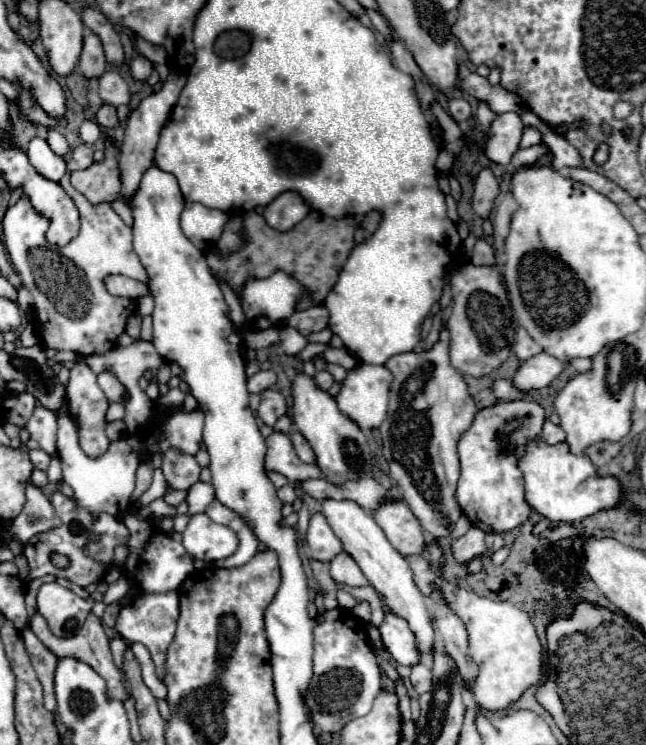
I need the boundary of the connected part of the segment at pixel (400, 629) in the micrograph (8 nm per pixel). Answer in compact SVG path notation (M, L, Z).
M391 612L385 614L381 626L381 640L385 650L403 666L413 666L419 662L419 652L415 648L413 632L409 630L407 622L401 620L399 616L393 616Z

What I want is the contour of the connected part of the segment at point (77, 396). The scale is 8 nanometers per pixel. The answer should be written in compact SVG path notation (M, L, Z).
M75 364L71 368L71 378L67 386L67 406L69 406L69 416L77 420L79 424L79 446L87 456L101 456L105 448L109 446L109 438L105 436L105 410L107 410L107 398L103 390L97 386L97 376L85 368L85 364Z

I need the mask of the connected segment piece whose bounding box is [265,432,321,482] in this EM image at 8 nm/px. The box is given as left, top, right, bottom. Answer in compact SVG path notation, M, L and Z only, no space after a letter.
M273 432L265 438L267 452L265 452L265 470L279 472L289 478L289 482L307 480L307 478L321 478L315 464L301 464L297 454L293 452L293 444L289 436Z

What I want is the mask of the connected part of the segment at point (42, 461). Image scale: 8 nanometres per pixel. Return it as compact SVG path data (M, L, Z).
M41 448L29 450L29 458L31 458L33 466L35 466L35 468L41 468L41 470L47 470L49 460L51 460L51 456L49 456L45 450L41 450Z

